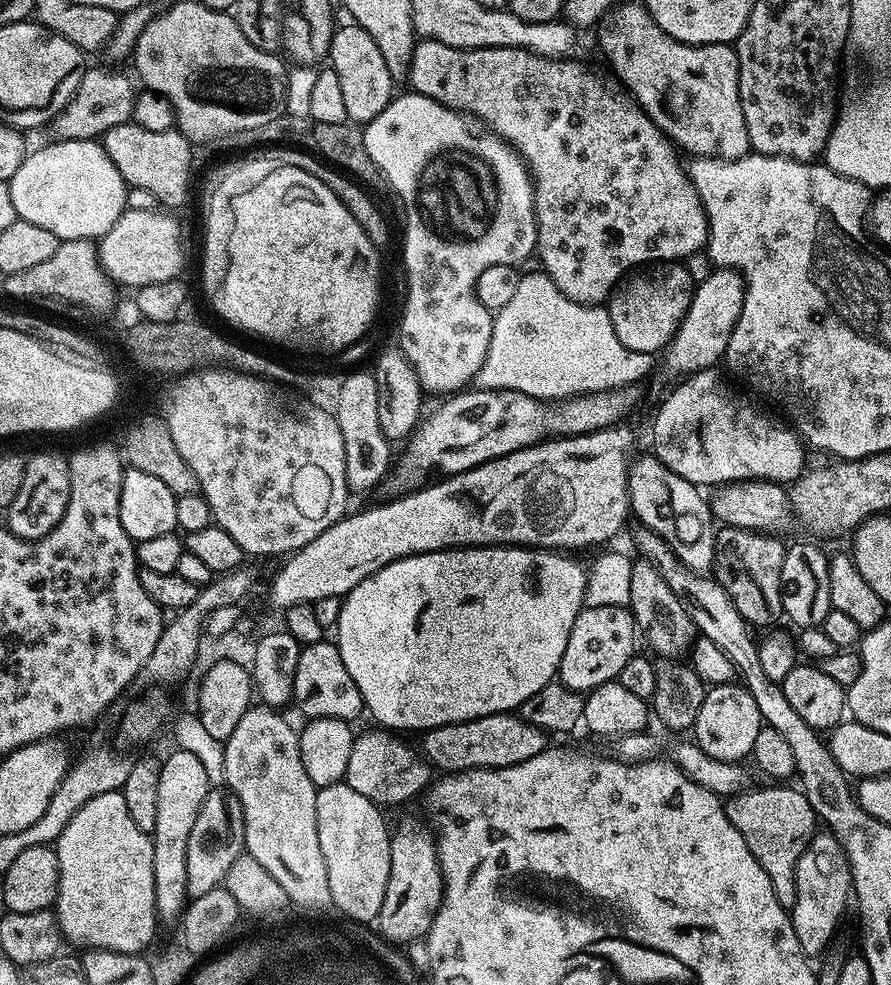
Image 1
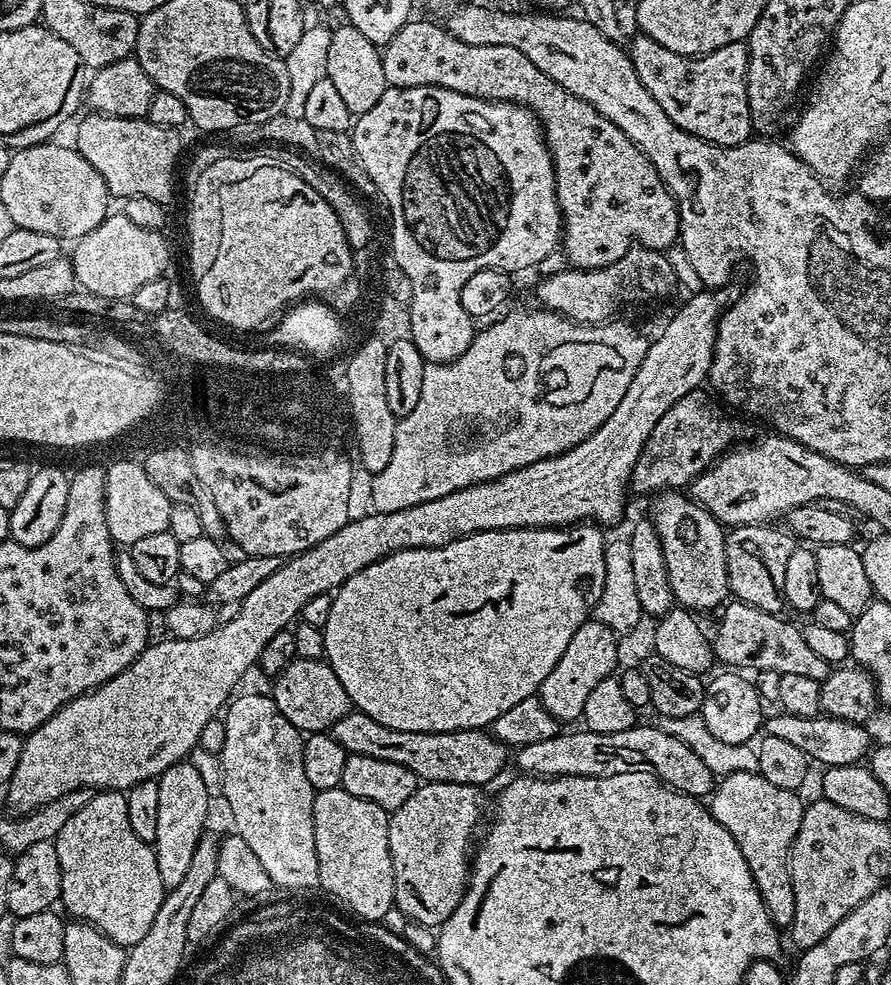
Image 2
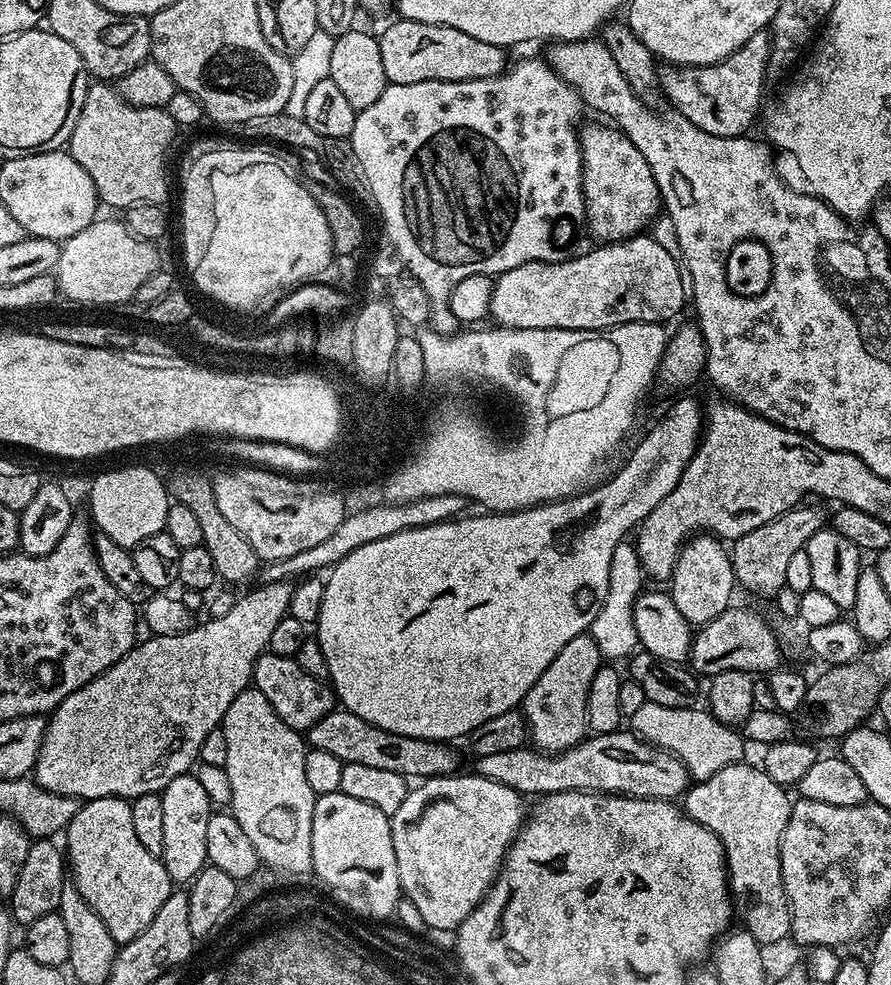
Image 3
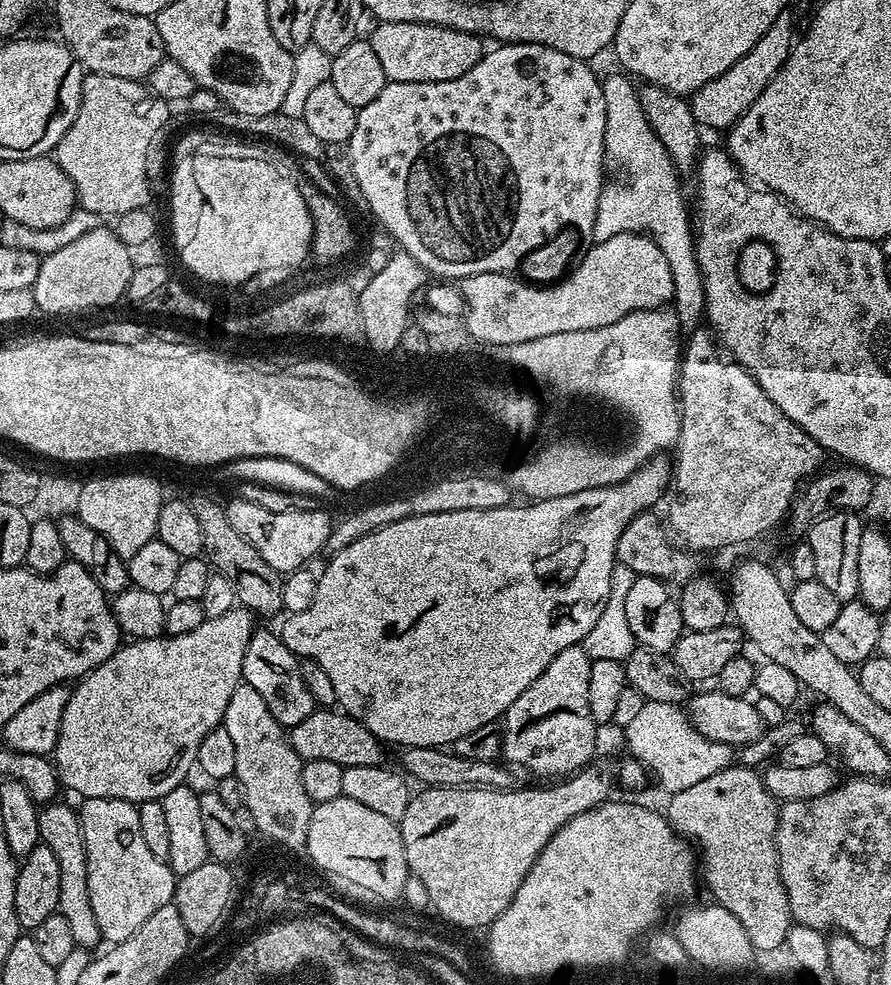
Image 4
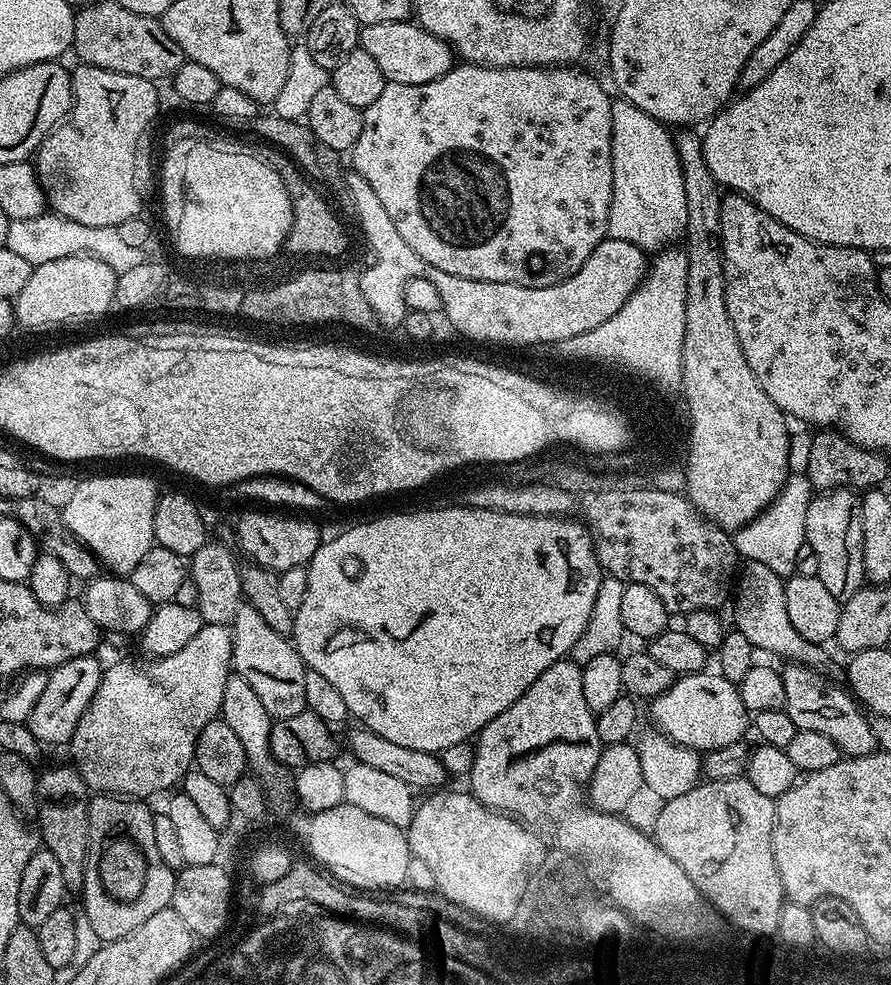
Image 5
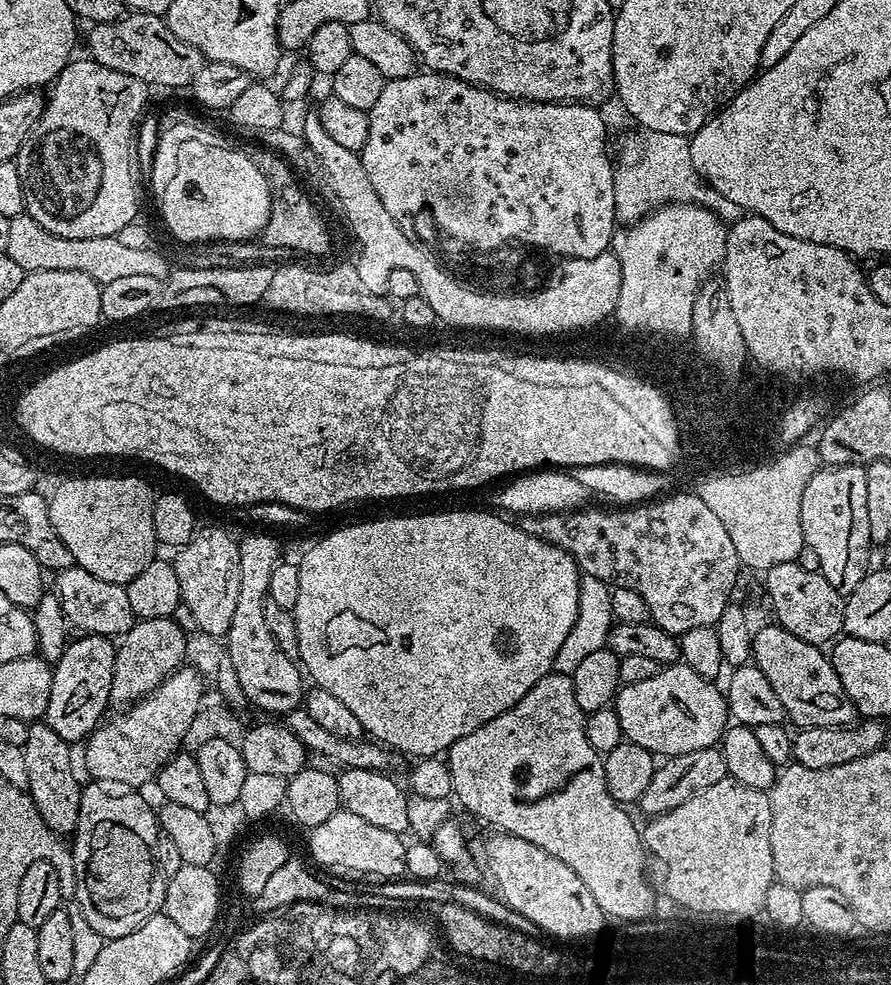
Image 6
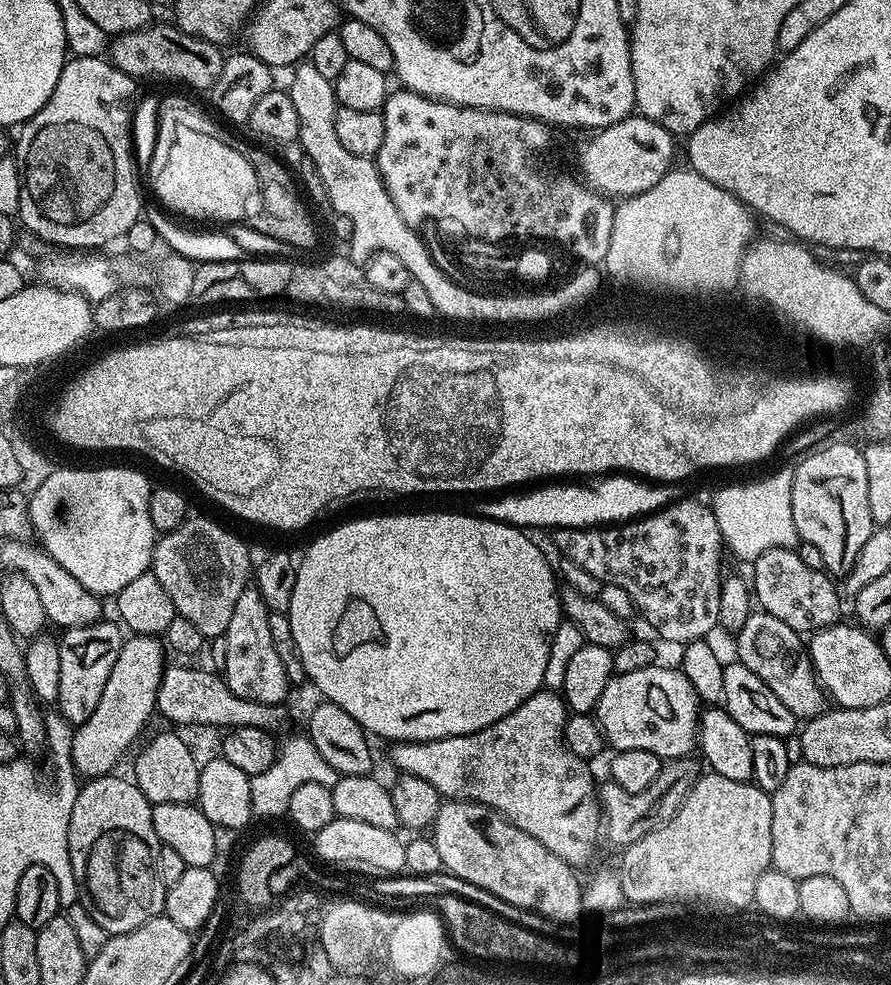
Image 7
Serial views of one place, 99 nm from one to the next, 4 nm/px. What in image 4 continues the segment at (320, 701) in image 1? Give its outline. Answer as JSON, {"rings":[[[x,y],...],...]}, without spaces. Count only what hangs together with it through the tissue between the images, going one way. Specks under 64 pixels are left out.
{"rings":[[[253,631],[242,658],[242,680],[258,690],[258,695],[266,701],[266,710],[270,710],[270,714],[274,714],[276,721],[284,725],[285,729],[291,730],[298,726],[298,722],[302,722],[302,718],[310,718],[310,714],[317,711],[318,705],[310,690],[306,690],[306,682],[302,682],[297,655],[288,650],[284,640],[273,632]]]}

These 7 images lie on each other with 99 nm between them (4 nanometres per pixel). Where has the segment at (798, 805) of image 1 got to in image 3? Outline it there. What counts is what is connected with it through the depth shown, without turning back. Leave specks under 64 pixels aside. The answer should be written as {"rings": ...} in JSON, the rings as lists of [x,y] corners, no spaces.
{"rings":[[[749,762],[728,765],[713,777],[693,783],[682,797],[682,807],[696,822],[706,826],[719,838],[724,847],[724,858],[728,861],[730,888],[733,893],[745,896],[743,927],[762,946],[776,944],[779,940],[788,940],[792,934],[792,907],[782,882],[782,862],[780,861],[780,843],[786,830],[786,822],[792,813],[793,801],[788,800],[785,785],[774,782],[763,767],[756,768]]]}

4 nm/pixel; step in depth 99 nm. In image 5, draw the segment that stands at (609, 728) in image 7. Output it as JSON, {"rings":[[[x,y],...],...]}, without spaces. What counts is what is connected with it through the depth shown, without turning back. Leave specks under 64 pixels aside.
{"rings":[[[716,670],[690,672],[673,679],[663,692],[651,697],[650,704],[652,704],[652,720],[656,723],[653,724],[655,731],[674,743],[695,749],[700,754],[713,752],[722,746],[741,743],[745,739],[744,731],[747,728],[749,731],[750,728],[750,713],[748,707],[742,702],[739,687]]]}

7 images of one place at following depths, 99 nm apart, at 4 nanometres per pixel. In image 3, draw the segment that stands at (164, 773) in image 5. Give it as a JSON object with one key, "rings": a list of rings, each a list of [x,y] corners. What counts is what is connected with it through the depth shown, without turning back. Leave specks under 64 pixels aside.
{"rings":[[[261,583],[259,587],[253,592],[246,593],[244,597],[241,595],[237,598],[234,606],[230,606],[230,614],[205,619],[205,624],[197,623],[188,631],[179,632],[173,636],[149,635],[148,640],[141,639],[136,647],[131,648],[121,660],[114,662],[114,666],[110,666],[98,678],[86,682],[86,686],[74,690],[74,694],[70,694],[64,699],[47,717],[48,725],[44,731],[42,746],[38,750],[34,769],[36,784],[54,794],[76,796],[81,802],[106,798],[107,796],[118,796],[121,800],[130,802],[135,796],[150,794],[151,792],[161,793],[167,784],[174,782],[174,778],[185,775],[197,763],[202,742],[206,742],[206,734],[210,734],[210,730],[221,727],[226,710],[230,710],[230,702],[234,702],[234,698],[238,698],[240,691],[252,684],[252,668],[256,664],[257,658],[269,647],[271,634],[277,629],[278,623],[288,615],[293,590],[291,583]]]}

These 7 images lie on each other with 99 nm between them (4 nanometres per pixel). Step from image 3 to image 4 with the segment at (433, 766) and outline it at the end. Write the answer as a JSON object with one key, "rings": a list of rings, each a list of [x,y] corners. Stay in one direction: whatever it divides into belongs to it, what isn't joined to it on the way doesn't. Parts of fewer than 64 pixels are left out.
{"rings":[[[324,706],[310,714],[310,718],[302,718],[298,726],[290,730],[292,749],[294,749],[303,761],[322,760],[325,762],[338,762],[338,766],[344,769],[354,766],[383,765],[385,745],[362,722],[358,722],[353,716],[343,710],[333,710]]]}

